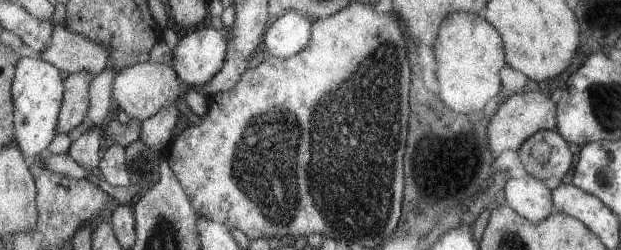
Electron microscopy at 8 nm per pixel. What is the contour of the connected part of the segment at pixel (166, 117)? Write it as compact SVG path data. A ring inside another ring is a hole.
M175 103L161 108L155 115L139 123L138 139L152 150L166 150L172 137L171 130L175 128L178 117Z

